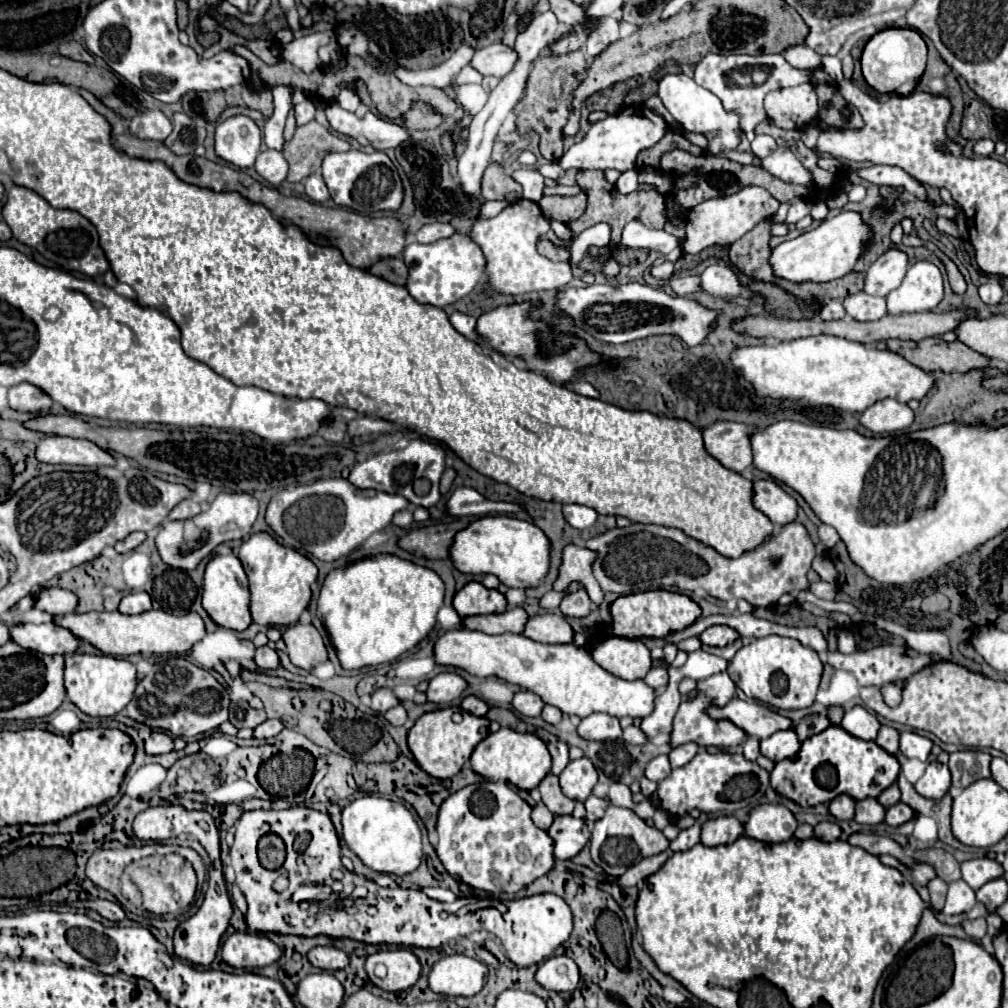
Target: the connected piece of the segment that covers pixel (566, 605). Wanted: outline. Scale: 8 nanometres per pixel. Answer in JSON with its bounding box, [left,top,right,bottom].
[560,589,592,619]

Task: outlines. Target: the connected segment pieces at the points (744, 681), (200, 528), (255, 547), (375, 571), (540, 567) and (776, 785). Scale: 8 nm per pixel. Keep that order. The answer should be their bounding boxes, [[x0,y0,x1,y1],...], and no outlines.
[[730,635,822,709],[156,493,258,569],[238,531,318,627],[318,553,444,669],[450,517,550,587],[770,725,900,807]]

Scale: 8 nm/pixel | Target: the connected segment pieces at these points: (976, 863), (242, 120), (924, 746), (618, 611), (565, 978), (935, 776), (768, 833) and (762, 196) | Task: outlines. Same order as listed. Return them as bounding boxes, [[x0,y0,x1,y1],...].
[[962,857,1004,891],[216,115,262,169],[900,731,932,761],[606,589,702,639],[536,955,580,991],[914,761,950,799],[744,803,798,843],[682,187,780,255]]

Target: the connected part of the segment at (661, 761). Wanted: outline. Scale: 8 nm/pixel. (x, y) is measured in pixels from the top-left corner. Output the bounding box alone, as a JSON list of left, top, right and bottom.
[646,755,672,783]

